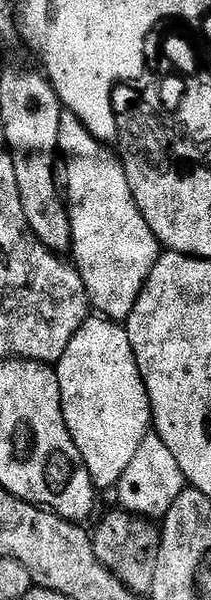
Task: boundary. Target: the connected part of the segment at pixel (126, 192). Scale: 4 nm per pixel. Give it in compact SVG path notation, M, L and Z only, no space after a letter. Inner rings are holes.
M67 110L61 112L59 141L69 220L73 226L72 262L85 283L92 310L106 319L128 320L163 248L131 193L124 163Z

